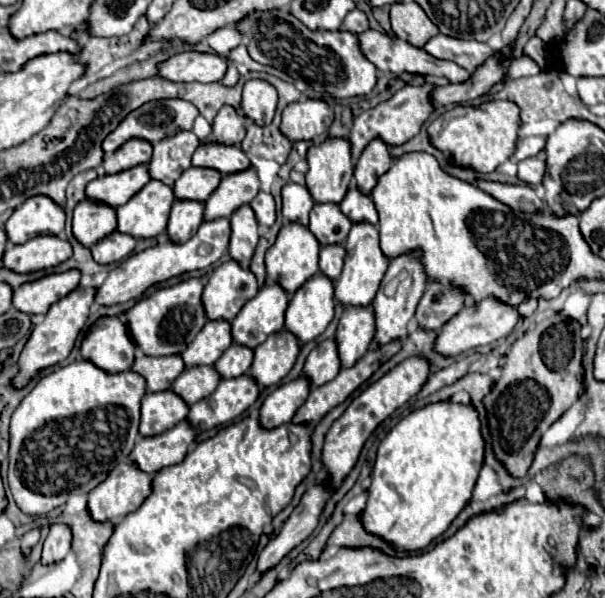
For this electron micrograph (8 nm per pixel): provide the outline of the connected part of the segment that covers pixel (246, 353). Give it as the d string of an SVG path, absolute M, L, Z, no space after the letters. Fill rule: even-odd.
M233 343L215 363L215 369L221 373L221 377L231 379L231 377L239 377L249 373L253 363L253 349Z

